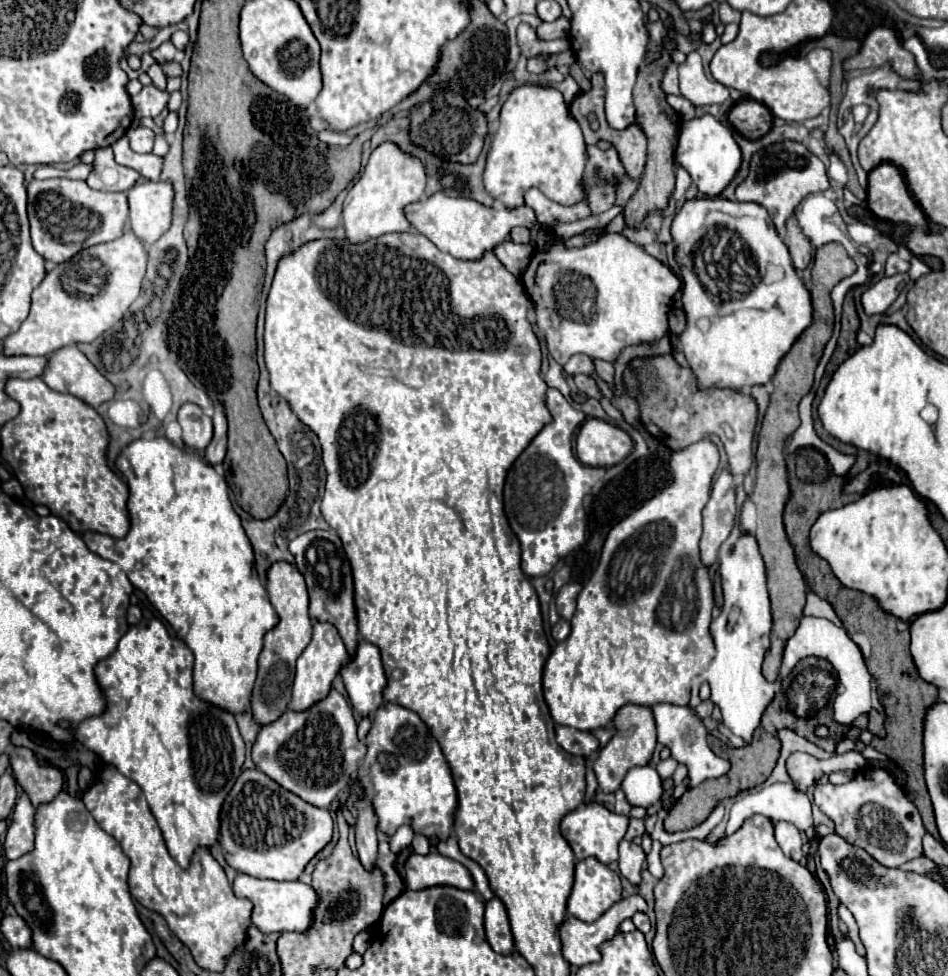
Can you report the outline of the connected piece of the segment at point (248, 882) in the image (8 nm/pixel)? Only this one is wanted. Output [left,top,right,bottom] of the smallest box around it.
[234,873,318,933]

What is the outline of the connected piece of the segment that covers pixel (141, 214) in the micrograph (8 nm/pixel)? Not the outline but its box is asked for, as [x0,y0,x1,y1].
[128,179,174,243]

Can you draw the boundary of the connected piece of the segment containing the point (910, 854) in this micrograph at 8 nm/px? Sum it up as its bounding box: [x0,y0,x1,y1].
[814,769,926,867]

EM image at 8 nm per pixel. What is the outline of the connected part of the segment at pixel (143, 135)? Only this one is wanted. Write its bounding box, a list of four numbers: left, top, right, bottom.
[128,125,154,153]

